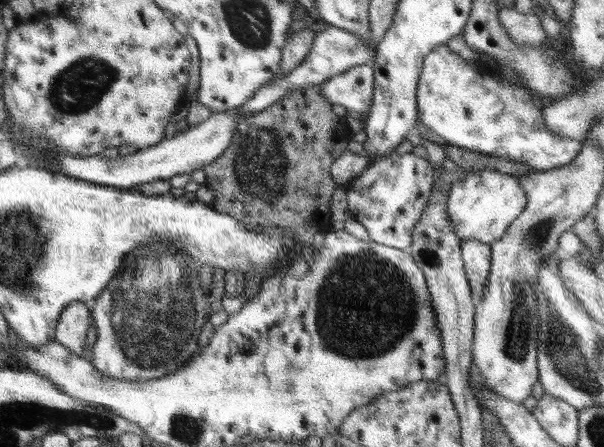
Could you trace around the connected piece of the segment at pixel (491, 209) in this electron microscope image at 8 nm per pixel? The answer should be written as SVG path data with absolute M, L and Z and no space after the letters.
M493 170L468 173L465 181L458 180L451 185L447 195L449 224L455 228L461 241L475 238L489 245L505 235L505 230L521 215L526 205L527 194L519 186L519 180Z

